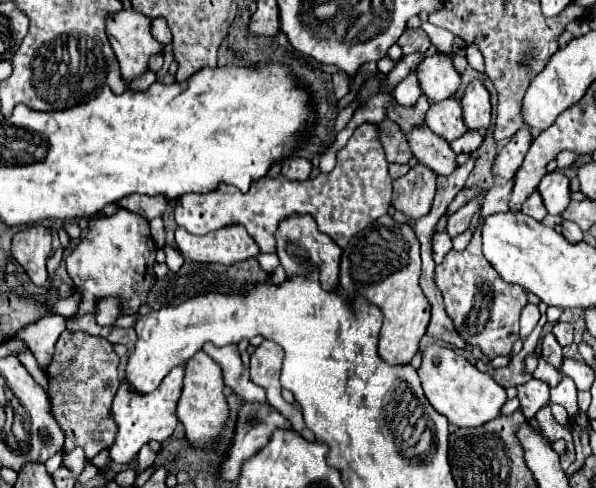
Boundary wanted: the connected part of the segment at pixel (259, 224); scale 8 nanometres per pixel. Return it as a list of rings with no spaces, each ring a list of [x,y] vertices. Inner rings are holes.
[[[360,125],[352,133],[346,147],[338,151],[336,159],[338,161],[334,171],[328,175],[318,175],[316,179],[288,181],[278,175],[276,179],[262,177],[250,187],[248,193],[240,193],[232,185],[220,185],[218,191],[206,195],[184,195],[176,201],[174,221],[194,235],[206,235],[228,225],[242,225],[260,247],[260,253],[274,253],[274,233],[278,229],[278,223],[294,213],[308,213],[318,223],[318,229],[332,237],[344,249],[360,229],[376,221],[376,217],[388,213],[392,197],[392,179],[388,175],[388,161],[384,159],[384,149],[378,141],[376,125]]]

